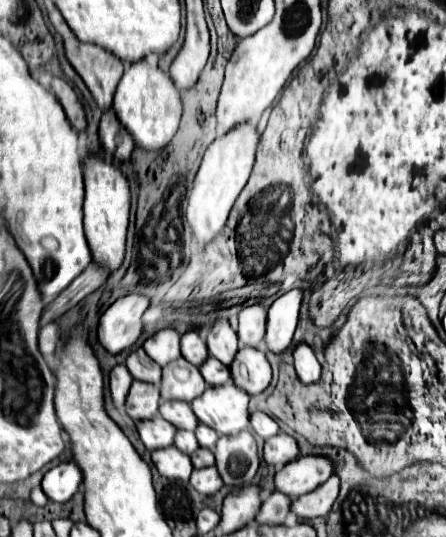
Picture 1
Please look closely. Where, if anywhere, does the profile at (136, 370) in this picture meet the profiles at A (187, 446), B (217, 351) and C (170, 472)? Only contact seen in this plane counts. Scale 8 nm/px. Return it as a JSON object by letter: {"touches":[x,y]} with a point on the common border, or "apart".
{"A":"apart","B":"apart","C":"apart"}

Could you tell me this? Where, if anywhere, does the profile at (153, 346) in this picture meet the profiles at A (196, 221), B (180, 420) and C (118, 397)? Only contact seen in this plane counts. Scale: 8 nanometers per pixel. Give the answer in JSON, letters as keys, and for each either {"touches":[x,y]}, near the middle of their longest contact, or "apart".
{"A":"apart","B":"apart","C":"apart"}

